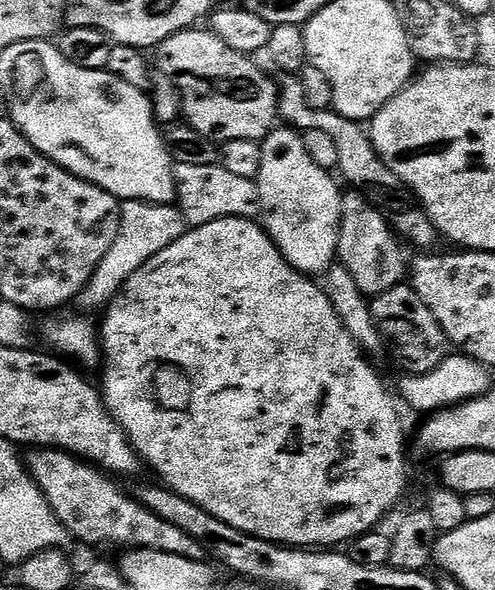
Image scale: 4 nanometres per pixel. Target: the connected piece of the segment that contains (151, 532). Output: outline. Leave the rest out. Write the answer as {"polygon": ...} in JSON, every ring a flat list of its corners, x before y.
{"polygon":[[36,447,29,453,32,454,26,457,26,468,33,483,40,488,56,518,75,540,77,537,88,545,117,545,120,551,153,549,195,561,205,560,204,549,190,535,186,535,186,531,158,519,129,494,128,498,115,485,117,482,105,476,96,466,62,449]]}

